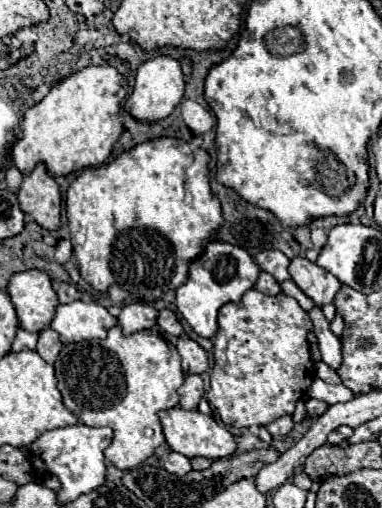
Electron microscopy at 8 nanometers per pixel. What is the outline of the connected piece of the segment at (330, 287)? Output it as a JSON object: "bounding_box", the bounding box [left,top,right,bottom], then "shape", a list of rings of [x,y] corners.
{"bounding_box":[289,256,341,308],"shape":[[[297,256],[291,260],[289,274],[291,274],[291,280],[303,290],[303,294],[309,296],[319,308],[323,308],[325,304],[331,304],[337,290],[341,288],[341,282],[333,274],[321,270],[315,262],[309,262],[303,256]]]}

